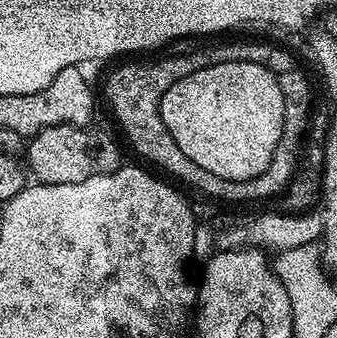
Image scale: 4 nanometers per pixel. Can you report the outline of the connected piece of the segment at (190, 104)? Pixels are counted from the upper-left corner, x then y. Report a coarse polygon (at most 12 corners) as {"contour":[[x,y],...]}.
{"contour":[[263,65],[175,81],[159,114],[221,179],[261,175],[284,100]]}

